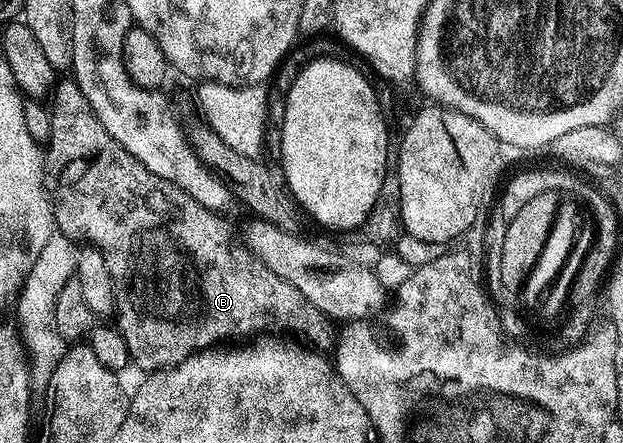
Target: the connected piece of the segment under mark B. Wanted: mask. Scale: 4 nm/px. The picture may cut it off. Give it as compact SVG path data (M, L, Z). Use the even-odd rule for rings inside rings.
M72 79L66 81L59 80L55 84L52 94L52 100L48 105L50 118L52 119L52 135L49 145L44 149L44 173L48 178L48 192L50 203L54 207L54 223L57 232L64 234L68 239L75 243L85 243L87 246L96 248L100 255L104 255L104 263L108 263L108 272L112 275L112 287L114 288L114 317L116 318L116 327L120 335L124 335L124 343L128 343L131 362L143 369L143 374L149 375L155 371L165 371L171 369L174 365L179 365L184 359L188 359L193 353L199 352L213 346L224 337L234 337L240 333L252 333L256 329L266 325L288 325L292 329L299 329L306 333L313 325L323 324L324 318L321 311L292 283L280 279L275 272L270 271L261 260L251 253L245 244L234 242L234 237L230 234L230 229L224 222L218 221L219 214L212 209L205 209L196 199L192 199L190 193L184 192L180 187L176 187L168 179L160 179L160 175L152 175L144 163L140 163L130 154L127 149L120 147L112 135L96 119L88 99L84 99L84 91Z

